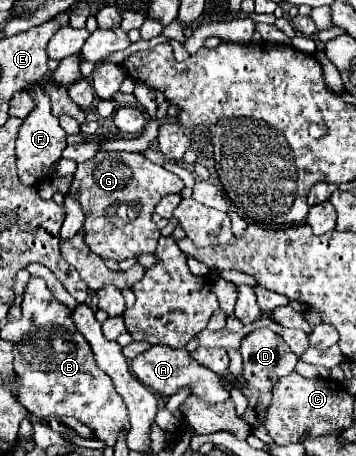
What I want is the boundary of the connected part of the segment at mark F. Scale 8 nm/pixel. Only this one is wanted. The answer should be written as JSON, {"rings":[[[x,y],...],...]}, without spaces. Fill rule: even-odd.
{"rings":[[[40,83],[30,85],[32,95],[36,95],[38,105],[34,107],[34,111],[24,119],[18,139],[16,139],[16,155],[18,155],[18,177],[24,185],[38,185],[44,177],[48,177],[50,167],[62,157],[62,151],[66,147],[66,133],[64,129],[58,125],[58,119],[52,117],[50,113],[50,103],[48,97],[42,89]]]}

